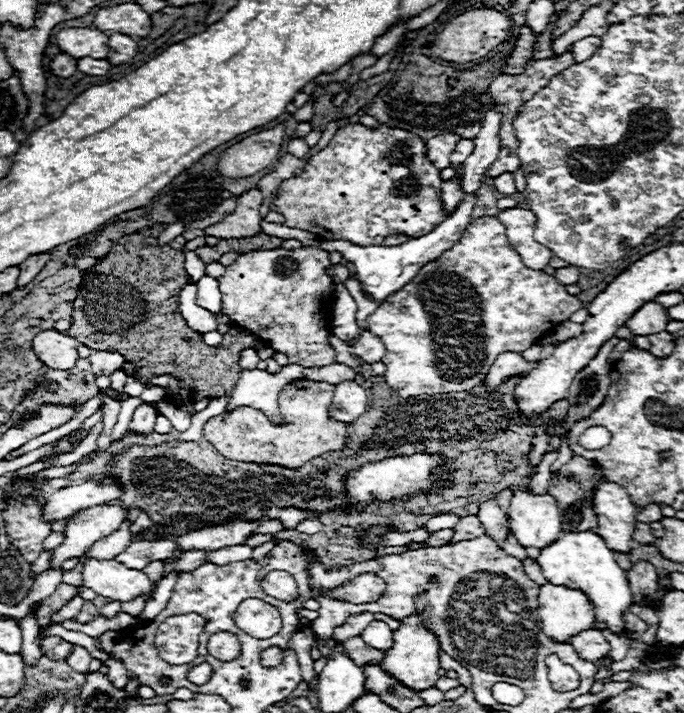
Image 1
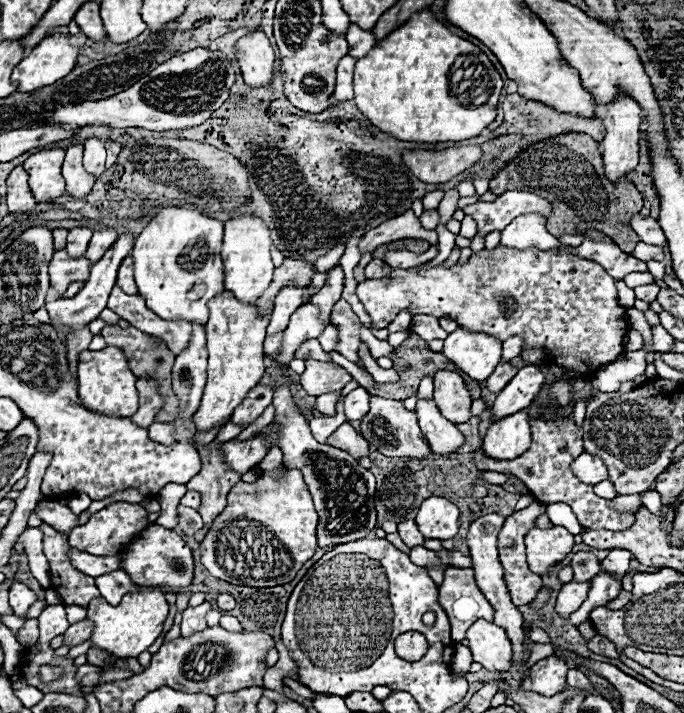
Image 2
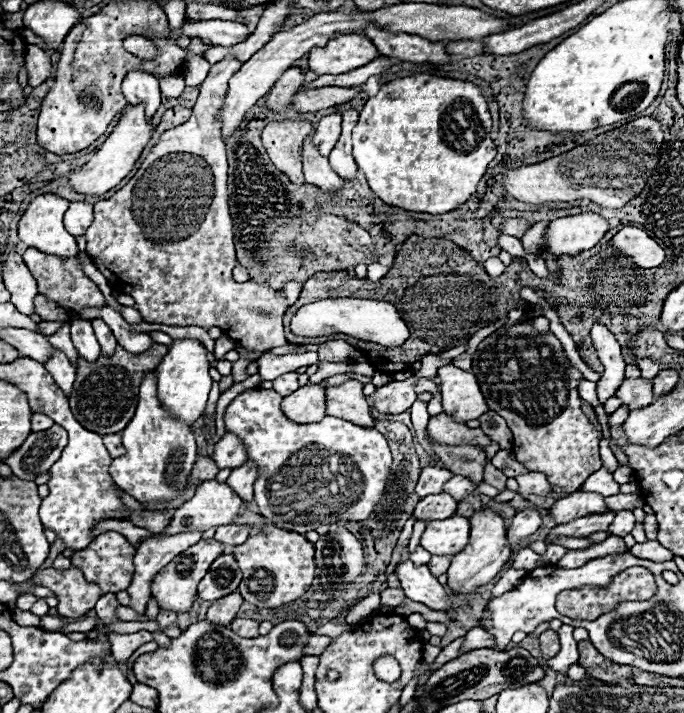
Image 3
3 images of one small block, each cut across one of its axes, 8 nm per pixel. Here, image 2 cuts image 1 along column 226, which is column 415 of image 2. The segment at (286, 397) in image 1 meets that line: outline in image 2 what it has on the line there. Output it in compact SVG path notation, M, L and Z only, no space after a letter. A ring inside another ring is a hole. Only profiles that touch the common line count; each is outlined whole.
M372 396L370 400L370 412L360 420L360 432L372 444L378 452L384 456L408 456L408 458L428 458L430 446L418 426L418 418L412 410L406 410L400 400L388 400Z

